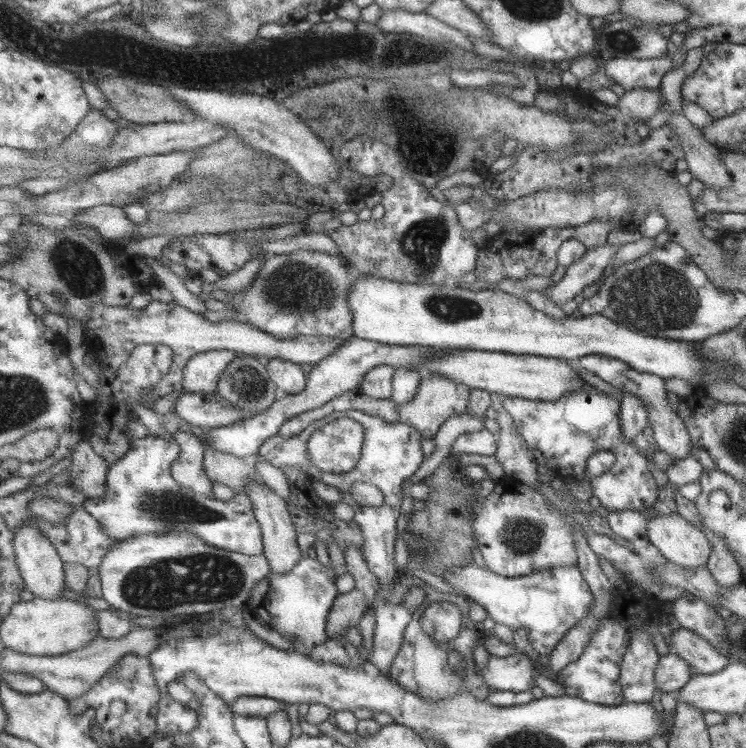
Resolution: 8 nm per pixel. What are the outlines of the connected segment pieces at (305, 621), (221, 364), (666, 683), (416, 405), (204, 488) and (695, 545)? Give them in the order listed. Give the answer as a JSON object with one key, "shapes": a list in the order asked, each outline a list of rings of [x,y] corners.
{"shapes":[[[[304,557],[300,565],[289,574],[271,576],[262,583],[256,585],[256,589],[250,598],[249,610],[253,615],[259,615],[274,630],[278,631],[282,636],[290,639],[293,645],[304,644],[308,648],[309,654],[322,644],[331,639],[328,635],[327,627],[329,626],[330,616],[334,609],[337,599],[341,596],[340,588],[337,584],[339,575],[335,568],[331,565],[322,564],[317,558]]],[[[212,350],[194,356],[187,364],[183,384],[190,392],[218,393],[222,377],[238,353],[234,350]]],[[[674,652],[661,656],[655,668],[656,686],[670,695],[677,693],[691,676],[691,666]]],[[[426,374],[421,378],[416,395],[408,402],[398,405],[398,422],[404,422],[404,424],[412,426],[423,437],[434,437],[438,429],[446,422],[446,419],[466,413],[470,390],[471,388],[466,384],[462,384],[462,382]]],[[[177,432],[173,436],[182,445],[182,456],[173,464],[173,475],[182,486],[206,494],[208,498],[217,498],[214,480],[204,466],[207,453],[204,441],[194,433]]],[[[679,513],[656,515],[648,521],[650,542],[669,562],[686,568],[706,566],[712,548],[700,527]]]]}

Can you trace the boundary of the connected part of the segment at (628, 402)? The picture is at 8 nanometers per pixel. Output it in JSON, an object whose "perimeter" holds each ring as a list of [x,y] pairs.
{"perimeter":[[[624,394],[620,406],[620,426],[626,442],[634,442],[636,435],[649,426],[646,405],[638,395]]]}

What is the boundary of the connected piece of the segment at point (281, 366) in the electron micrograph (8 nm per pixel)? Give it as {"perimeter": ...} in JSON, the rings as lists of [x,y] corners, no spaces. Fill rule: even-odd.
{"perimeter":[[[274,358],[269,360],[268,366],[272,379],[279,384],[282,393],[297,395],[309,385],[309,376],[300,363]]]}

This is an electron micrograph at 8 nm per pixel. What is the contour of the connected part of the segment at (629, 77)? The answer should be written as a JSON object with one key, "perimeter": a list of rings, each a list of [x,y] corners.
{"perimeter":[[[670,54],[660,58],[637,59],[632,57],[612,57],[601,60],[610,82],[625,90],[659,89],[662,76],[673,68]]]}

